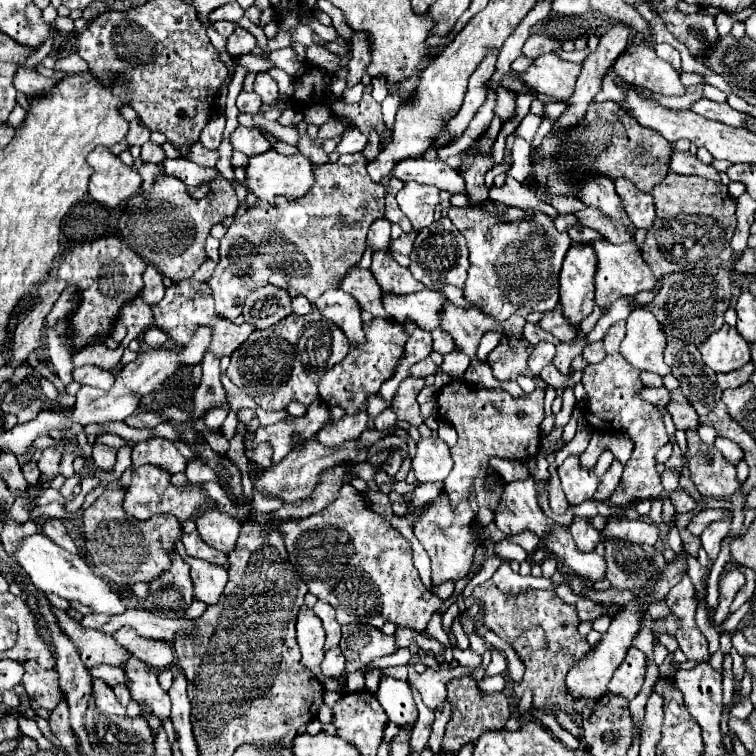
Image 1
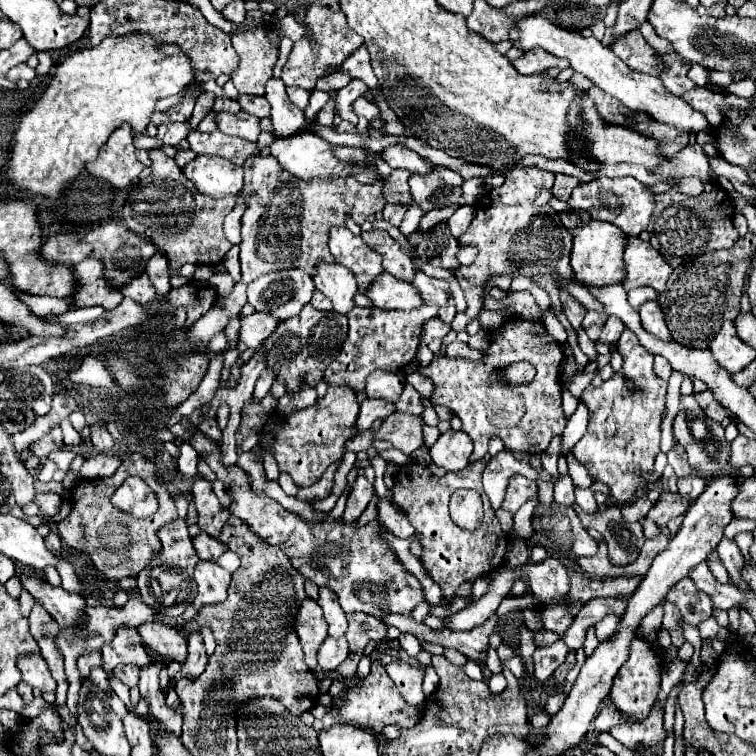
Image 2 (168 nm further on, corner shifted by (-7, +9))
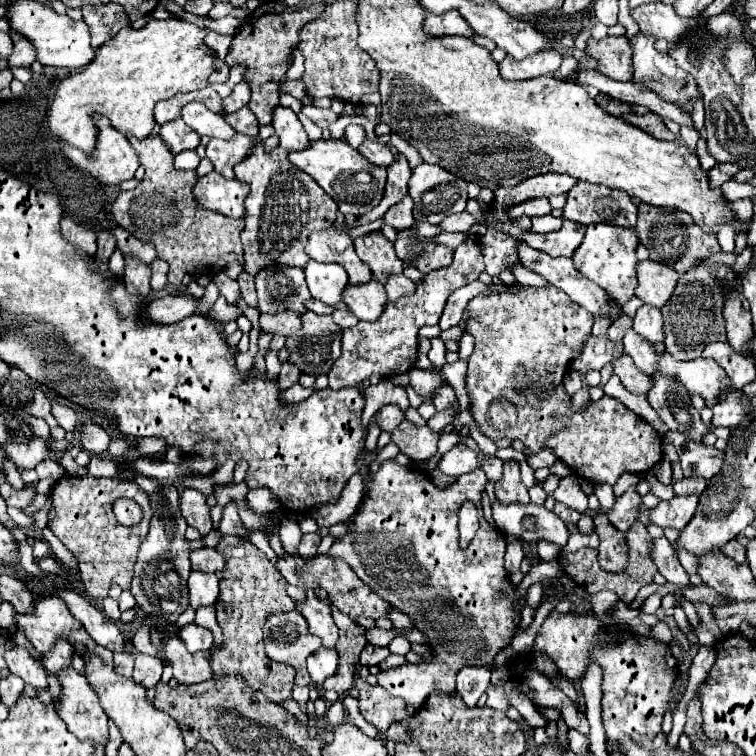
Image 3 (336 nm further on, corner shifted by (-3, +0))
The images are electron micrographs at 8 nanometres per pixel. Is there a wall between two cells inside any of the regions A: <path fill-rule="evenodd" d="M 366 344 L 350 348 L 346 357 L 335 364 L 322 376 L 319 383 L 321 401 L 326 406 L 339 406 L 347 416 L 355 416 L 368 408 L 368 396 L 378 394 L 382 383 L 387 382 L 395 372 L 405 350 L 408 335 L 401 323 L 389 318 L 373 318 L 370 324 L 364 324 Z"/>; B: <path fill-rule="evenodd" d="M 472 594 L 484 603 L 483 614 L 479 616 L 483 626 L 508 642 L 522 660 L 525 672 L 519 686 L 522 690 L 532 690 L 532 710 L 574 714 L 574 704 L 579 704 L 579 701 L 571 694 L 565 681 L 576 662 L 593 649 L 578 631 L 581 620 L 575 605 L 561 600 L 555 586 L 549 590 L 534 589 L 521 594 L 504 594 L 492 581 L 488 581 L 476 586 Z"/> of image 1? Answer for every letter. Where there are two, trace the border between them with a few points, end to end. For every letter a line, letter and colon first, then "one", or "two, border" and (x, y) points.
A: one
B: one

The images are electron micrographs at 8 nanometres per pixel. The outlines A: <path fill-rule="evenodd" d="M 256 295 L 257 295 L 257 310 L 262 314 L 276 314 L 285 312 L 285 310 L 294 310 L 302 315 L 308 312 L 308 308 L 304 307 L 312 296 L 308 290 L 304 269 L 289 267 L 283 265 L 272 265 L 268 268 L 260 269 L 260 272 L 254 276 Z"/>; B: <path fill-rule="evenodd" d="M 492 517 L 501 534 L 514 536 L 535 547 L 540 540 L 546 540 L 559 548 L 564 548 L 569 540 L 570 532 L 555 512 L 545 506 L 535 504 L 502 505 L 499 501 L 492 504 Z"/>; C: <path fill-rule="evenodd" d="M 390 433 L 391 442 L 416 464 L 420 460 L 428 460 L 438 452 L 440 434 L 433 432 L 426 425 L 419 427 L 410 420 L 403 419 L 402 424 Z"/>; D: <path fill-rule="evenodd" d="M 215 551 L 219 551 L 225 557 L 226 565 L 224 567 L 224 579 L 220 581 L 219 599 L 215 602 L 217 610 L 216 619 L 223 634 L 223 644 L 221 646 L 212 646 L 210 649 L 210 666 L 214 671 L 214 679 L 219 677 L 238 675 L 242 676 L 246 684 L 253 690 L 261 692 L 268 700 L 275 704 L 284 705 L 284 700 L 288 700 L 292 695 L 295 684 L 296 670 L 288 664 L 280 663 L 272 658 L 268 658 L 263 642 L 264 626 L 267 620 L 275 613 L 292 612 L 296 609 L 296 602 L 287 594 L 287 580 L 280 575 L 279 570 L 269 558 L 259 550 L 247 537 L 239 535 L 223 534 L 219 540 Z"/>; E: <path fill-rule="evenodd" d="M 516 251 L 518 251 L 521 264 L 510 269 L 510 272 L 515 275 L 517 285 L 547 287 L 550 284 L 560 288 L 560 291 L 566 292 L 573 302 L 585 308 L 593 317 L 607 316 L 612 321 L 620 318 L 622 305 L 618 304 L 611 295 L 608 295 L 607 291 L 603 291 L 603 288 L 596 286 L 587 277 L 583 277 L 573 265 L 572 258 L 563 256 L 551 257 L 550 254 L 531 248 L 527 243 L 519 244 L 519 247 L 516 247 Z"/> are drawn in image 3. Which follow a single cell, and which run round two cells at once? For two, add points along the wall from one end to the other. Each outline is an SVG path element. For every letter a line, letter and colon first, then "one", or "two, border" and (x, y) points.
A: one
B: one
C: one
D: one
E: two, border (521, 264), (539, 274), (549, 283)

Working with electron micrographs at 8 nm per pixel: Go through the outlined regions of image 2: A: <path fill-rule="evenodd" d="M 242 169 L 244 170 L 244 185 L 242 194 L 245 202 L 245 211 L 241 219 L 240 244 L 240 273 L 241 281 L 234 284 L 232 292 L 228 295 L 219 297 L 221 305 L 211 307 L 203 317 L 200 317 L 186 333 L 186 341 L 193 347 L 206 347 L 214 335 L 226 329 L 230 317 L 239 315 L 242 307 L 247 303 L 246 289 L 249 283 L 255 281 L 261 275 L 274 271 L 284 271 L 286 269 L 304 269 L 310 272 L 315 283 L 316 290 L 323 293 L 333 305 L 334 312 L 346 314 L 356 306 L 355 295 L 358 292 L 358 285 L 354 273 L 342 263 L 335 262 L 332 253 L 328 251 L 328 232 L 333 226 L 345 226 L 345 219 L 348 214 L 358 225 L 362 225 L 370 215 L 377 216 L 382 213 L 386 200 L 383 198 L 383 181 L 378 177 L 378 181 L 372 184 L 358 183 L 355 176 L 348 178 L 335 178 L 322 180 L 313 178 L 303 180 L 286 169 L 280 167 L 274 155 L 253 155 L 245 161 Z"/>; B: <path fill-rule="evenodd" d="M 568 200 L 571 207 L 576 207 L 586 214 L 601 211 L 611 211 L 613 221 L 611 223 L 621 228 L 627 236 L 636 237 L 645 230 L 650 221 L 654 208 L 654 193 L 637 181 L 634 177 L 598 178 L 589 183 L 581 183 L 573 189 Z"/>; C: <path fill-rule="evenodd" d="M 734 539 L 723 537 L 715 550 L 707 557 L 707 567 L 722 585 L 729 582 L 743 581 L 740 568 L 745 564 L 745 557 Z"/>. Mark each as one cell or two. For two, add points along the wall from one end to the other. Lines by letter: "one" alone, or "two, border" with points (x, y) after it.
A: two, border (334, 262), (326, 261), (323, 258), (319, 259), (314, 264), (312, 275)
B: one
C: two, border (716, 549), (718, 558), (730, 578)

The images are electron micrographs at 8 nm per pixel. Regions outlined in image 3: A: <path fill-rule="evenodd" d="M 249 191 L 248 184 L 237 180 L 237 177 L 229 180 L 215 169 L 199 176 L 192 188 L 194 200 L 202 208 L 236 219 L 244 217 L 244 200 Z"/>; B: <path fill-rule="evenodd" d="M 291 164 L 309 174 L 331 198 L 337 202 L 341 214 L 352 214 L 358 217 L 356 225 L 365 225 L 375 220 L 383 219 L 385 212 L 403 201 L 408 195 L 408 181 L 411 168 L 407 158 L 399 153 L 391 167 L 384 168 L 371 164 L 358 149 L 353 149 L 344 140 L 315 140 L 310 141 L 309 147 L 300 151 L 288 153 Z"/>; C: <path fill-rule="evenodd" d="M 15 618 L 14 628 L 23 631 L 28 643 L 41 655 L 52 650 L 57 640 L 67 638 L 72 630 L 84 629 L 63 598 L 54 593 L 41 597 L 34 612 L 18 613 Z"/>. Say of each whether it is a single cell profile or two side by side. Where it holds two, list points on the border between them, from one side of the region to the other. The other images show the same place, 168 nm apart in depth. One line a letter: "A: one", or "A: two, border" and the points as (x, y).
A: one
B: two, border (387, 168), (385, 185), (380, 200), (358, 217)
C: one

